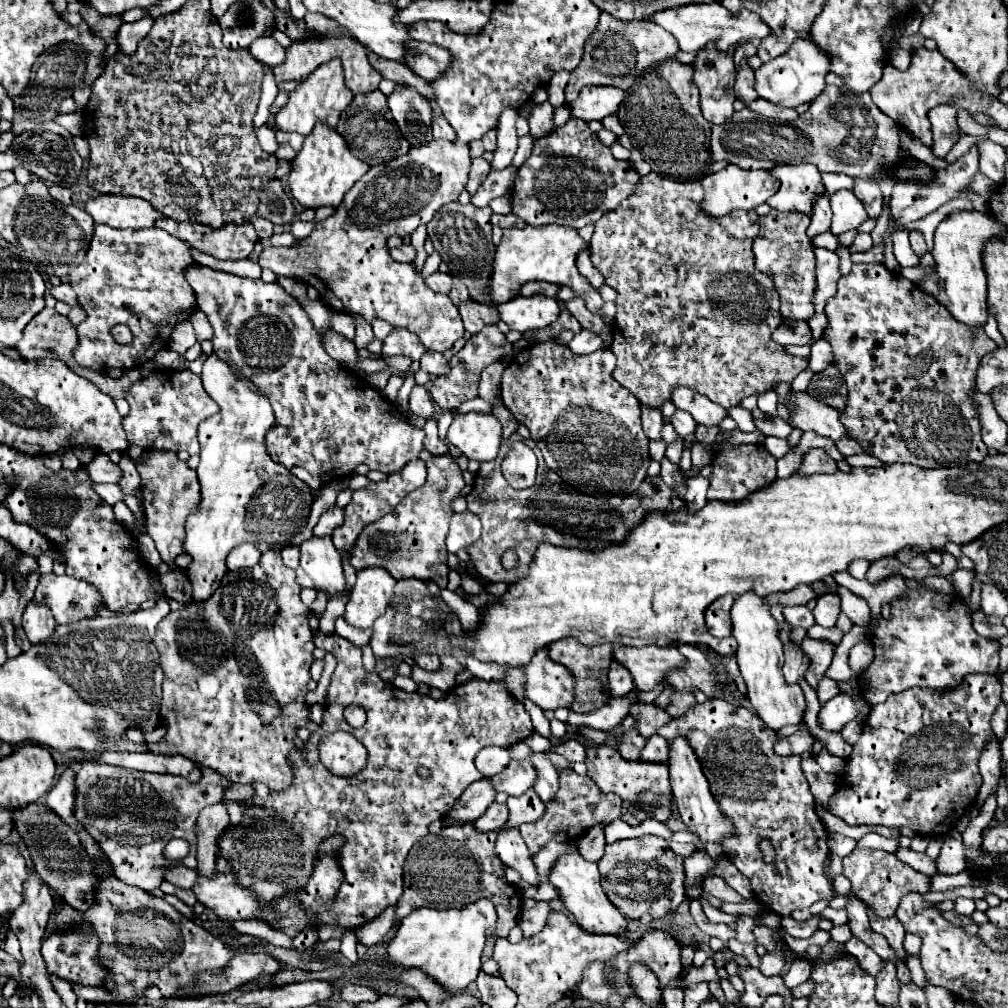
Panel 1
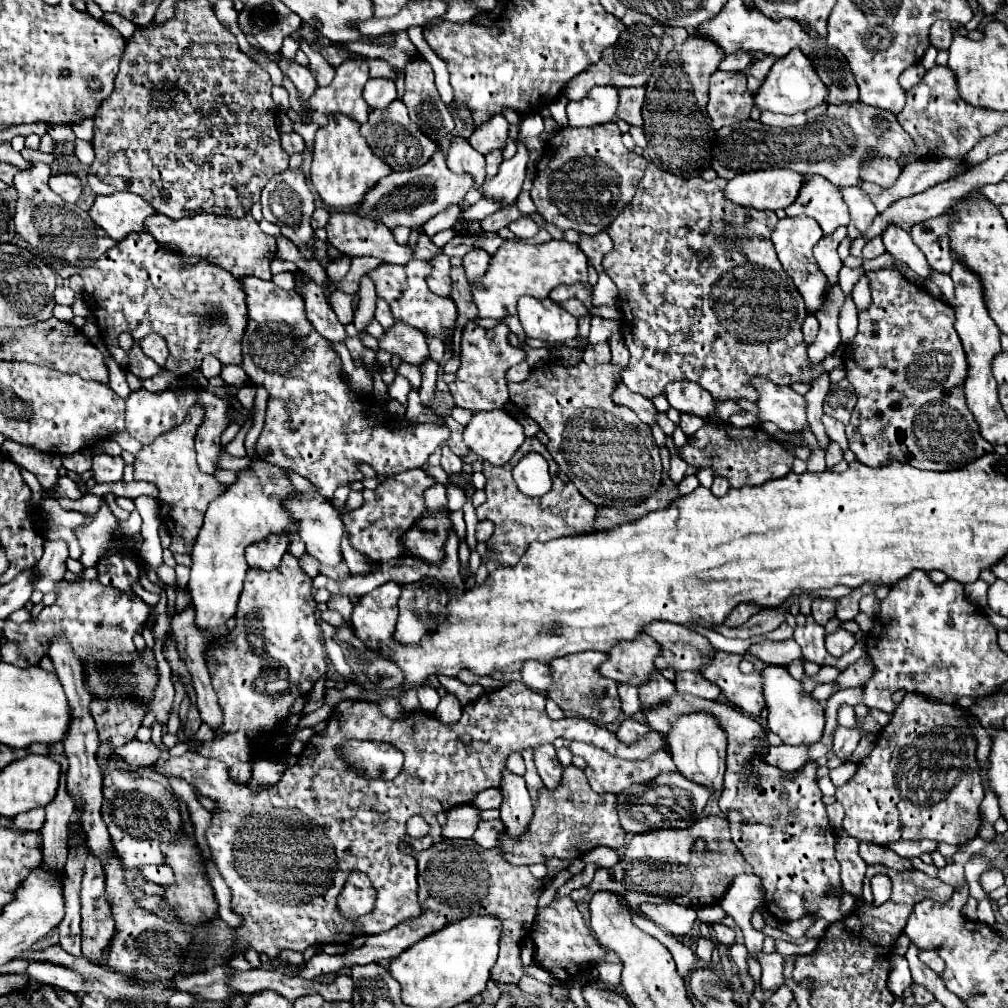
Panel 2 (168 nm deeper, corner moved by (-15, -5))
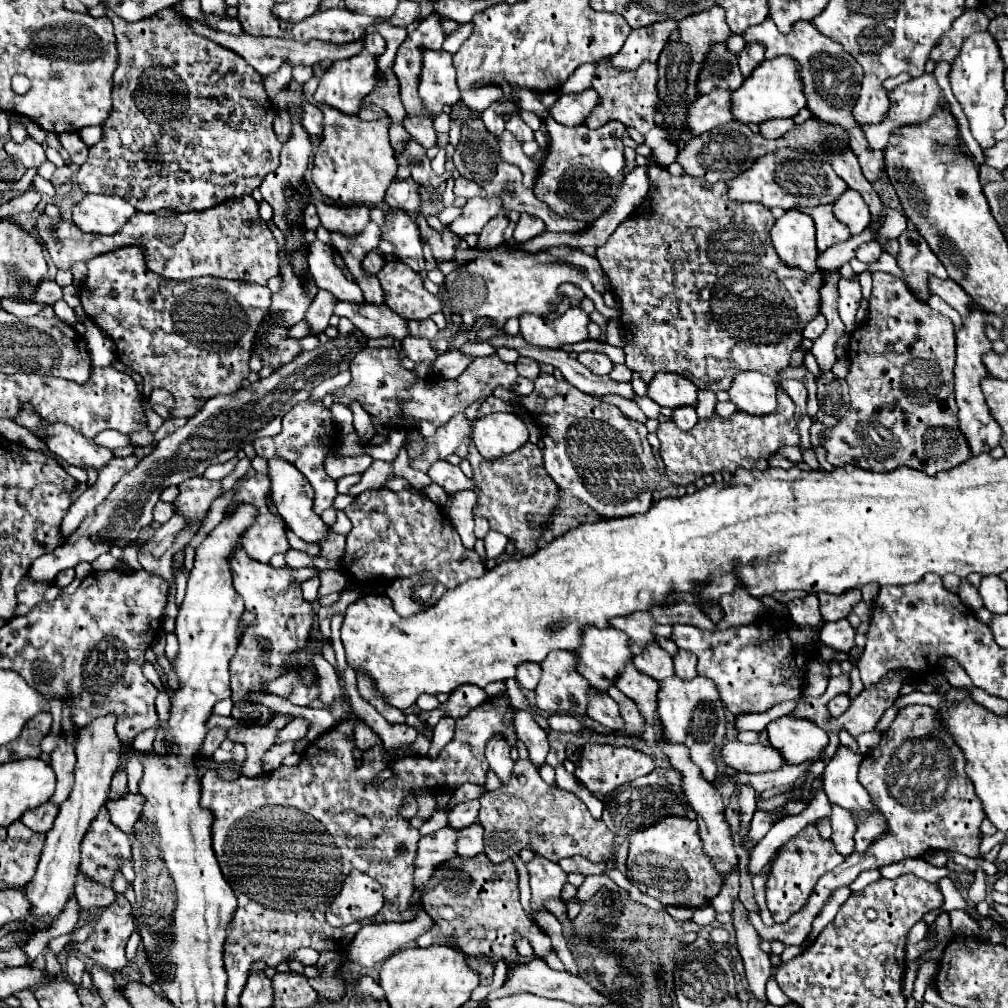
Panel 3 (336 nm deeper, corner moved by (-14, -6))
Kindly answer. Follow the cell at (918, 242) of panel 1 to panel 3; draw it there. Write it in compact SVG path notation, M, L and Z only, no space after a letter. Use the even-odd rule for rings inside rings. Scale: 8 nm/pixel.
M906 230L898 236L900 252L896 256L896 262L904 276L908 278L906 284L910 292L922 300L928 302L931 292L928 289L928 278L936 276L946 280L948 274L943 264L930 252L930 246L916 230Z

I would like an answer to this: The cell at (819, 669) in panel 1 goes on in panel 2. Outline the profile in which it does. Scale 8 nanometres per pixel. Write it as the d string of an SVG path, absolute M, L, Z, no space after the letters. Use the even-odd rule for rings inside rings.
M837 629L833 635L825 637L825 647L827 653L833 657L841 657L843 653L847 653L851 647L855 645L855 637L853 633L845 631L845 629Z

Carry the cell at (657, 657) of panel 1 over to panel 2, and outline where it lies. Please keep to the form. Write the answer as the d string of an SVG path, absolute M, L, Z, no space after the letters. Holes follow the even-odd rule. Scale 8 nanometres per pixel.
M647 633L639 635L635 643L617 643L609 651L607 663L599 667L599 673L615 679L615 681L627 681L631 685L645 685L651 679L651 673L655 671L655 659L661 655L661 645L655 643L653 637Z

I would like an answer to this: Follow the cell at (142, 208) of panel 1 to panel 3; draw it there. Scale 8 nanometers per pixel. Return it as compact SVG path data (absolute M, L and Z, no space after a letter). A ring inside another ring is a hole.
M86 194L72 206L72 222L88 234L114 234L136 212L118 196Z

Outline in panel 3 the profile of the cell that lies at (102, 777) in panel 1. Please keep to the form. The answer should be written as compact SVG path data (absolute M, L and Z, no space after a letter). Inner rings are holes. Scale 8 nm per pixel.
M126 794L120 800L106 802L106 808L108 808L114 824L118 824L118 828L122 828L122 832L132 836L134 824L140 816L140 810L142 810L142 804L144 804L144 800L140 794Z

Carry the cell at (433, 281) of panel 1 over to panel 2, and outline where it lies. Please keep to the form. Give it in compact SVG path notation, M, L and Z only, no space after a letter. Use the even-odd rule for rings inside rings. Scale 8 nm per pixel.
M439 255L439 257L433 259L431 263L433 263L433 275L427 279L431 291L437 293L437 295L441 295L441 297L449 297L449 295L451 295L451 289L453 289L449 257Z

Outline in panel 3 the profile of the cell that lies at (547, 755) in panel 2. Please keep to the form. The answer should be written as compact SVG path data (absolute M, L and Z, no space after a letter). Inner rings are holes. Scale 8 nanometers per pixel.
M516 710L514 714L514 726L518 738L526 744L530 752L530 760L536 764L536 768L544 766L546 754L548 754L548 736L546 732L536 724L530 712L526 710Z

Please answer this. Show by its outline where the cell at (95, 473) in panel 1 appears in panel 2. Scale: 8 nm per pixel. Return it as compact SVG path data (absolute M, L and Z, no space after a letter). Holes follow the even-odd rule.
M95 453L93 455L93 471L95 471L93 479L97 483L121 481L123 467L125 467L123 457L111 457L111 455L105 455L105 453Z

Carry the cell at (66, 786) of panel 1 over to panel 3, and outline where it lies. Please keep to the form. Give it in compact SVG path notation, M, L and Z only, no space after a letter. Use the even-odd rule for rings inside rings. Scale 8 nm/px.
M68 952L68 964L66 964L66 976L72 980L72 984L80 986L80 978L84 974L86 966L84 962L76 956L76 952Z

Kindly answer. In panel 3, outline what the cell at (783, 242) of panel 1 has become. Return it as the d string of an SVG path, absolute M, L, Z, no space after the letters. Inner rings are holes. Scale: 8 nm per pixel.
M788 210L772 228L772 244L786 264L804 272L818 270L814 266L814 256L818 256L816 232L808 214Z

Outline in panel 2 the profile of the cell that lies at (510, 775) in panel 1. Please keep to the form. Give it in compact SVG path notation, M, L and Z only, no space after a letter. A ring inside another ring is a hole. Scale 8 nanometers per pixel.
M487 789L487 791L483 791L483 795L479 795L479 799L475 799L475 807L479 807L481 811L499 809L501 801L503 801L501 789Z

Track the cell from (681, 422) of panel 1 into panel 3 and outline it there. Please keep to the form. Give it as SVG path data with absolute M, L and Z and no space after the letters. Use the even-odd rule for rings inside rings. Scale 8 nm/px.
M680 406L674 410L672 420L676 422L676 426L680 430L690 430L698 422L698 416L696 416L696 410L692 406Z

